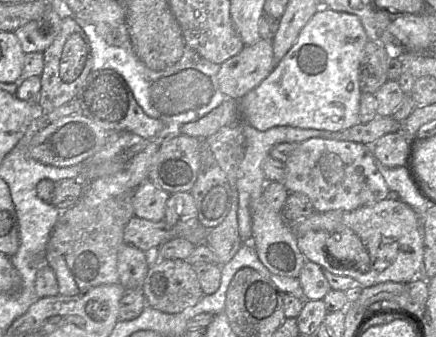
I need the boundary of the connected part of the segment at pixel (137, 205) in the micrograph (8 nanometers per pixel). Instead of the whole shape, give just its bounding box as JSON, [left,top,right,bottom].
[134,179,169,222]

